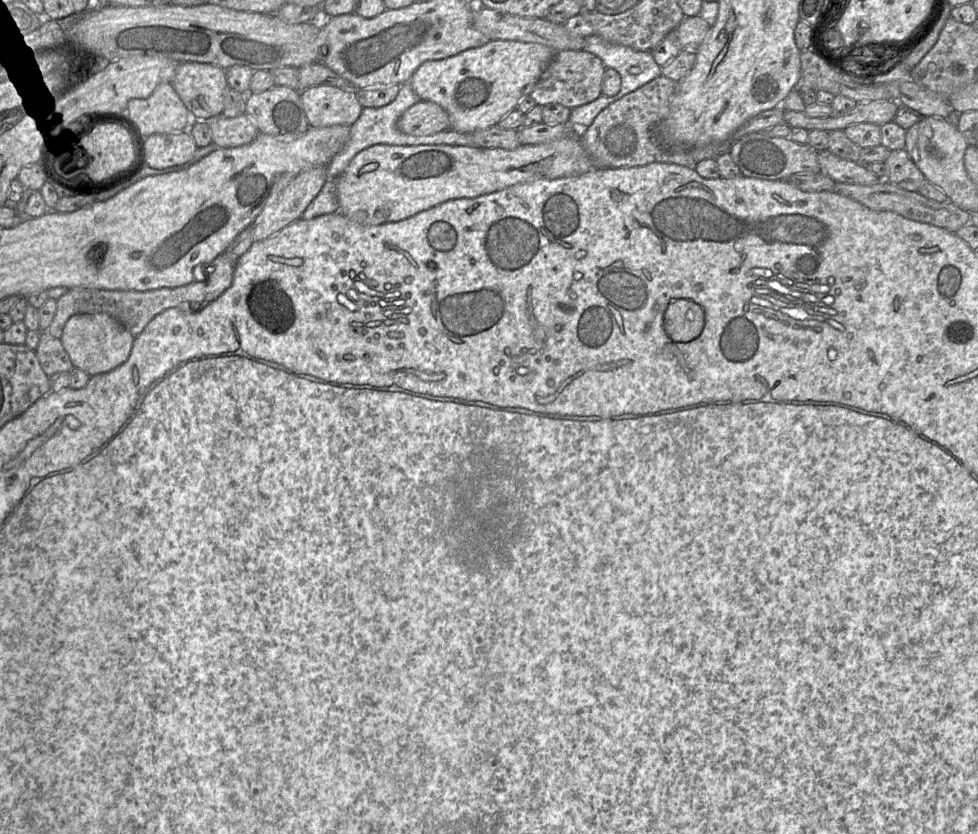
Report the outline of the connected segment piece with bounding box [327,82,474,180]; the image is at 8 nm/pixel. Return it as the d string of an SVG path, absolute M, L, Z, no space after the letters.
M405 82L401 84L397 97L391 103L379 108L364 107L357 121L349 126L350 134L346 144L327 165L327 180L336 180L346 170L357 153L376 144L402 146L451 145L473 147L474 144L469 134L456 132L450 129L427 136L412 136L400 132L396 126L398 119L407 109L419 101L421 100L412 89L410 83Z

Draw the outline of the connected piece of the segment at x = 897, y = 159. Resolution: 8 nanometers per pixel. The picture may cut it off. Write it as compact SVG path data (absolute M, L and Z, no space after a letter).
M905 149L890 151L884 163L888 169L887 181L901 189L917 192L925 180Z

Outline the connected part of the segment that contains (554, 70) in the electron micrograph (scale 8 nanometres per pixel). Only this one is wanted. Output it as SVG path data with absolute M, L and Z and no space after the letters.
M563 50L555 52L530 93L536 105L560 104L567 108L588 104L602 95L605 65L597 56L584 50Z

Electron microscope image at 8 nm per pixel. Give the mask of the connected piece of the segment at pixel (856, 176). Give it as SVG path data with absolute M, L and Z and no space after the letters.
M828 149L818 151L818 162L820 173L835 182L866 186L880 182L880 179L866 165L841 158Z

